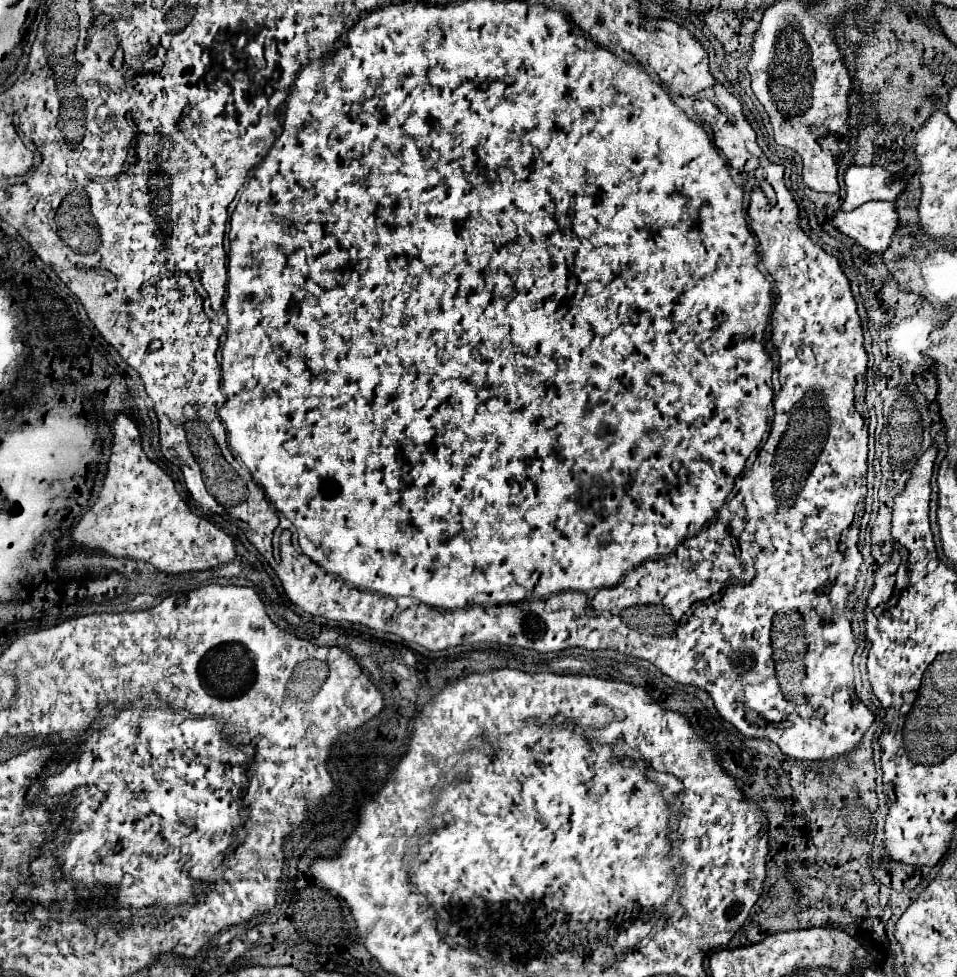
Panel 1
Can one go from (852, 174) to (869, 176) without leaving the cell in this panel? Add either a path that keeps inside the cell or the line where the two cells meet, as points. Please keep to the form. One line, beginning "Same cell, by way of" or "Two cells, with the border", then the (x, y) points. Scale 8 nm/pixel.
Same cell, by way of (861, 176)

